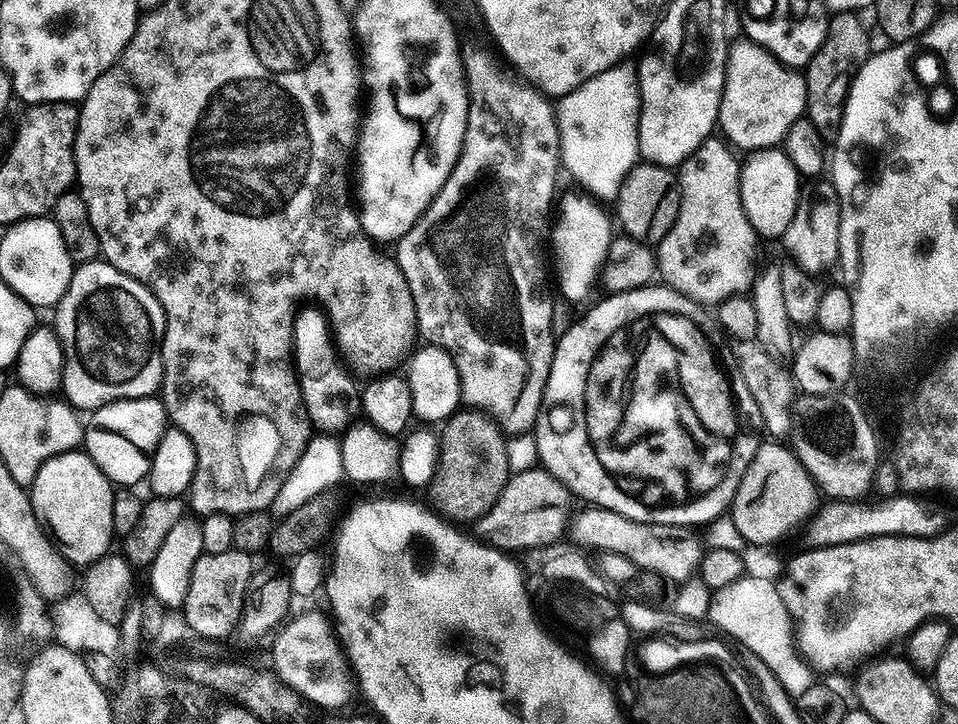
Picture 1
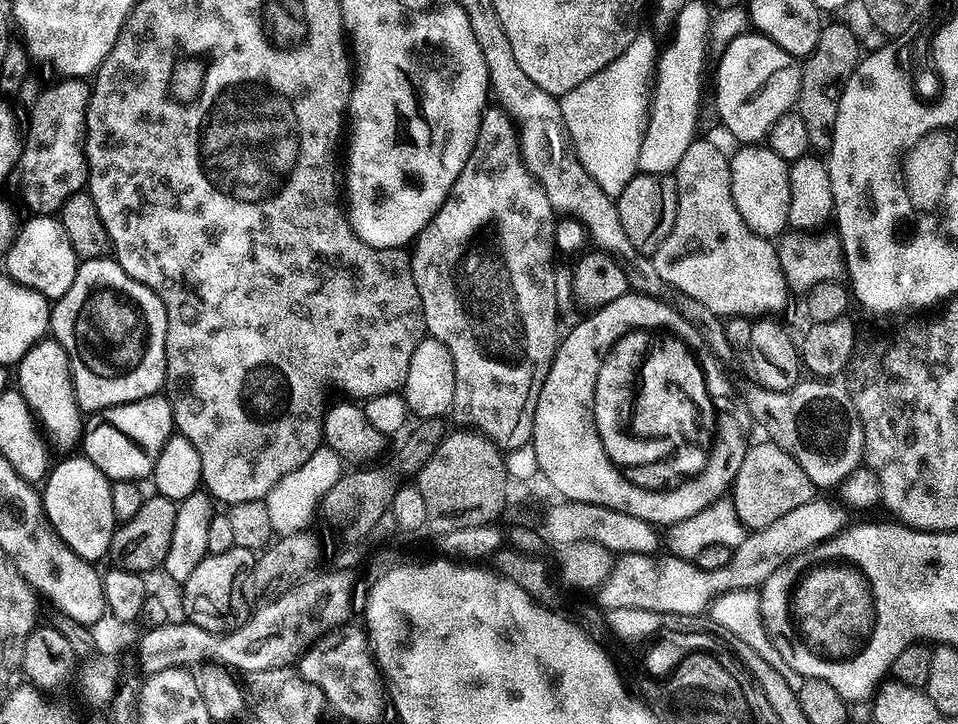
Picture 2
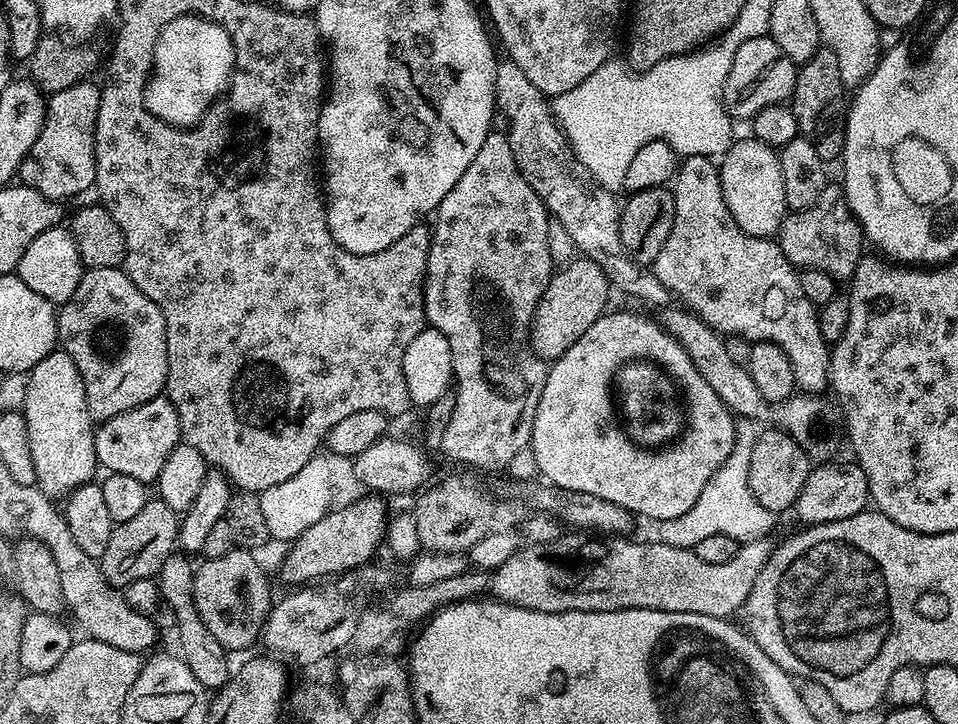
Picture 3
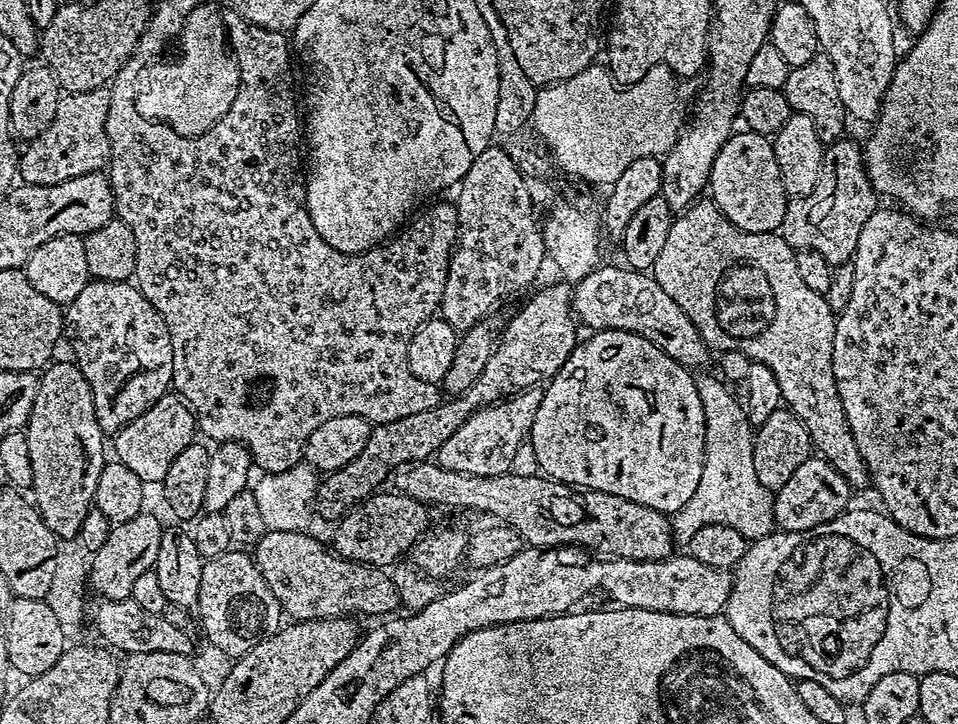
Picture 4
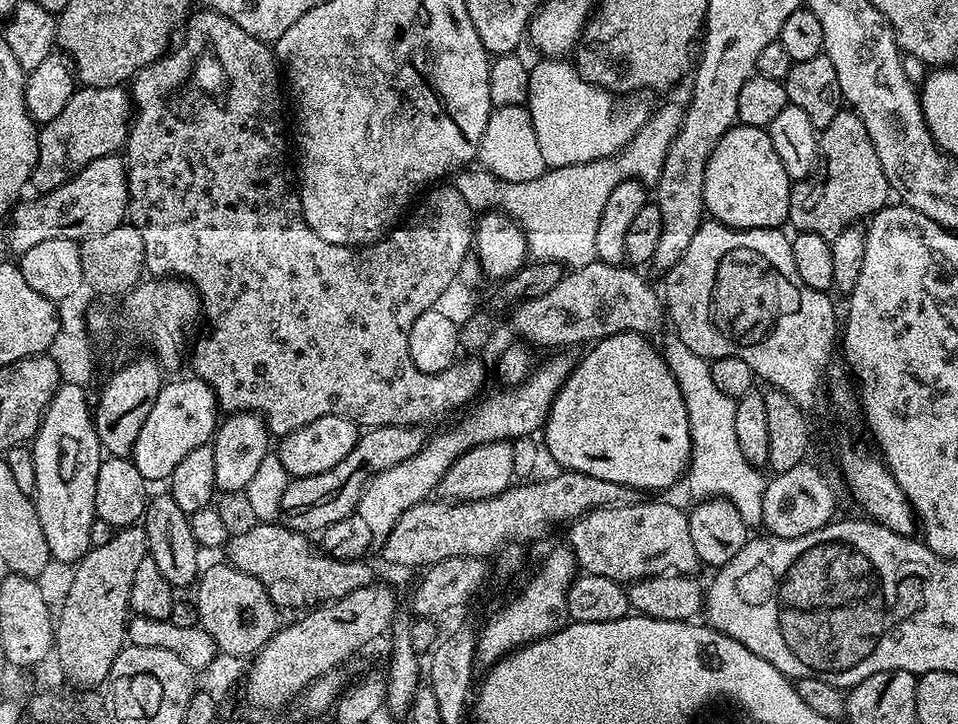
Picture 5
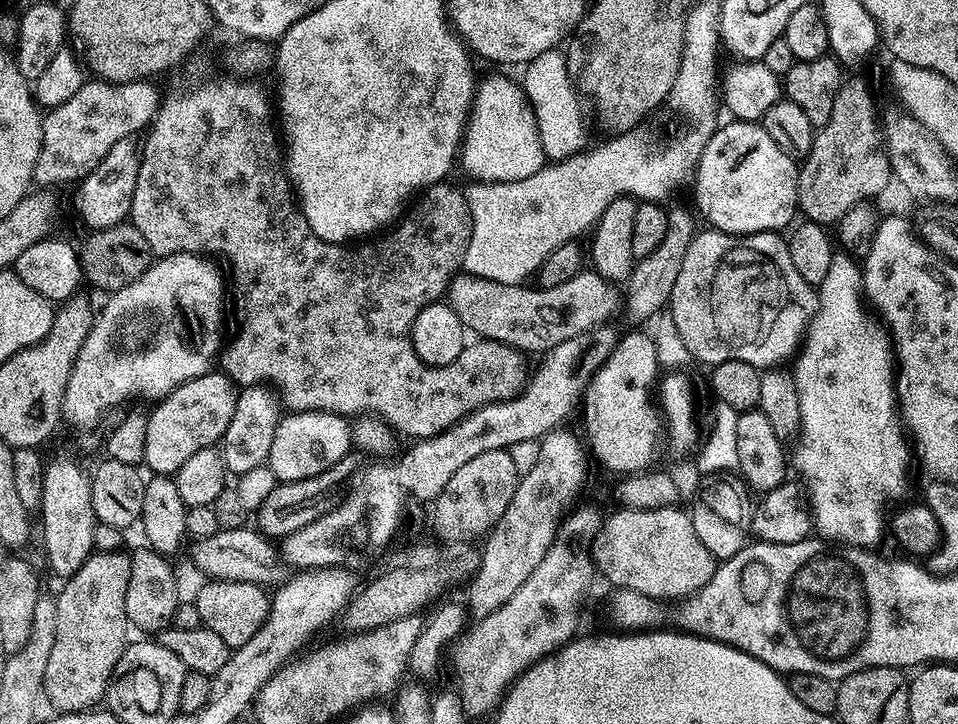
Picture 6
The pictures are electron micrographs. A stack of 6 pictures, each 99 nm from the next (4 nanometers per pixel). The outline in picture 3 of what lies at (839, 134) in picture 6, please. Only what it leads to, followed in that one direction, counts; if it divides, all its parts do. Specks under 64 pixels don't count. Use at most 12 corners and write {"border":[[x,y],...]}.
{"border":[[843,187],[789,211],[782,254],[797,269],[851,281],[866,252]]}

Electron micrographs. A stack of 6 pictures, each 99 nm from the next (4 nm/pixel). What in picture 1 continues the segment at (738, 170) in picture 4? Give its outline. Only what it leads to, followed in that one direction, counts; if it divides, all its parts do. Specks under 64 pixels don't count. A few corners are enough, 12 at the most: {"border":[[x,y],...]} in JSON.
{"border":[[783,147],[740,166],[742,210],[757,237],[794,222],[802,177]]}

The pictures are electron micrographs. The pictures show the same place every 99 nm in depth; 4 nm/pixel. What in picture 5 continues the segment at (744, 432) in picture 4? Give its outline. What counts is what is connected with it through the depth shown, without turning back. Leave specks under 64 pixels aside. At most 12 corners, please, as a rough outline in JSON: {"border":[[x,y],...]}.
{"border":[[675,334],[662,355],[686,402],[696,500],[761,525],[763,473],[742,455],[735,399]]}

